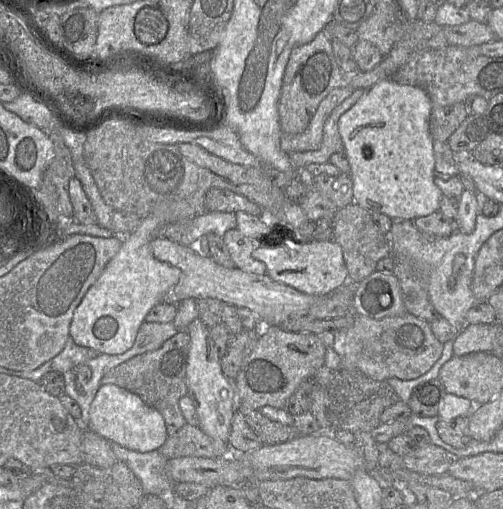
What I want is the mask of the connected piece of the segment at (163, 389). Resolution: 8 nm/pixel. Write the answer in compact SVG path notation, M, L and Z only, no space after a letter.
M178 331L154 351L146 352L119 364L101 378L101 385L114 384L138 395L164 418L168 436L175 434L186 421L179 407L180 398L187 395L186 369L190 347L187 331Z

